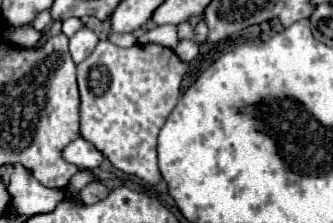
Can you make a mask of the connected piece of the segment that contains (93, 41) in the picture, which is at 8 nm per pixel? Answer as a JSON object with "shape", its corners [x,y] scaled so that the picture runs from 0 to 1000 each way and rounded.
{"shape":[[[252,121],[252,130],[240,130],[228,157],[216,157],[216,166],[210,166],[210,247],[216,247],[222,283],[228,283],[228,291],[246,283],[246,274],[282,229],[288,202],[294,202],[294,166],[288,166],[282,139],[264,130],[264,121]]]}

